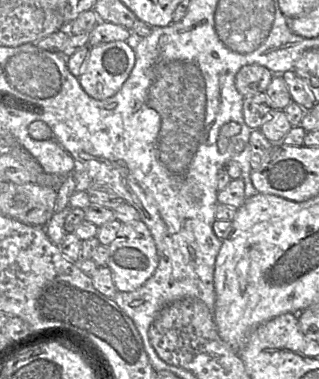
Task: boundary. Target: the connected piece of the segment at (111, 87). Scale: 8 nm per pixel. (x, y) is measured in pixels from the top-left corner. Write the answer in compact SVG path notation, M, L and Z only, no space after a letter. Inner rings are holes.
M134 40L92 46L78 77L79 82L92 98L110 98L128 79L135 61Z

